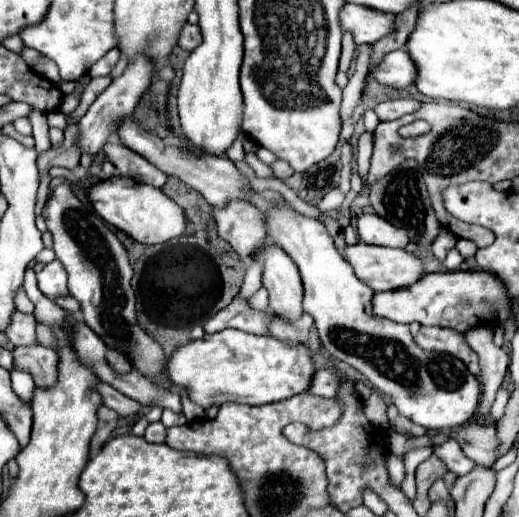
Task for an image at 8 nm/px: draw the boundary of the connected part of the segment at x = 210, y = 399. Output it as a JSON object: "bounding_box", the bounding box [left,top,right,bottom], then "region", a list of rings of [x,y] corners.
{"bounding_box":[165,329,313,409],"region":[[[227,329],[219,331],[213,335],[205,335],[203,339],[189,341],[187,345],[181,345],[171,353],[165,365],[167,379],[175,387],[183,387],[189,395],[189,399],[203,409],[207,407],[221,407],[225,403],[243,403],[243,405],[263,405],[263,403],[275,403],[283,401],[285,397],[303,393],[307,389],[307,381],[311,379],[313,373],[313,361],[307,353],[307,345],[301,347],[289,347],[283,341],[275,337],[261,337],[261,335],[251,335],[245,331],[237,329]]]}

